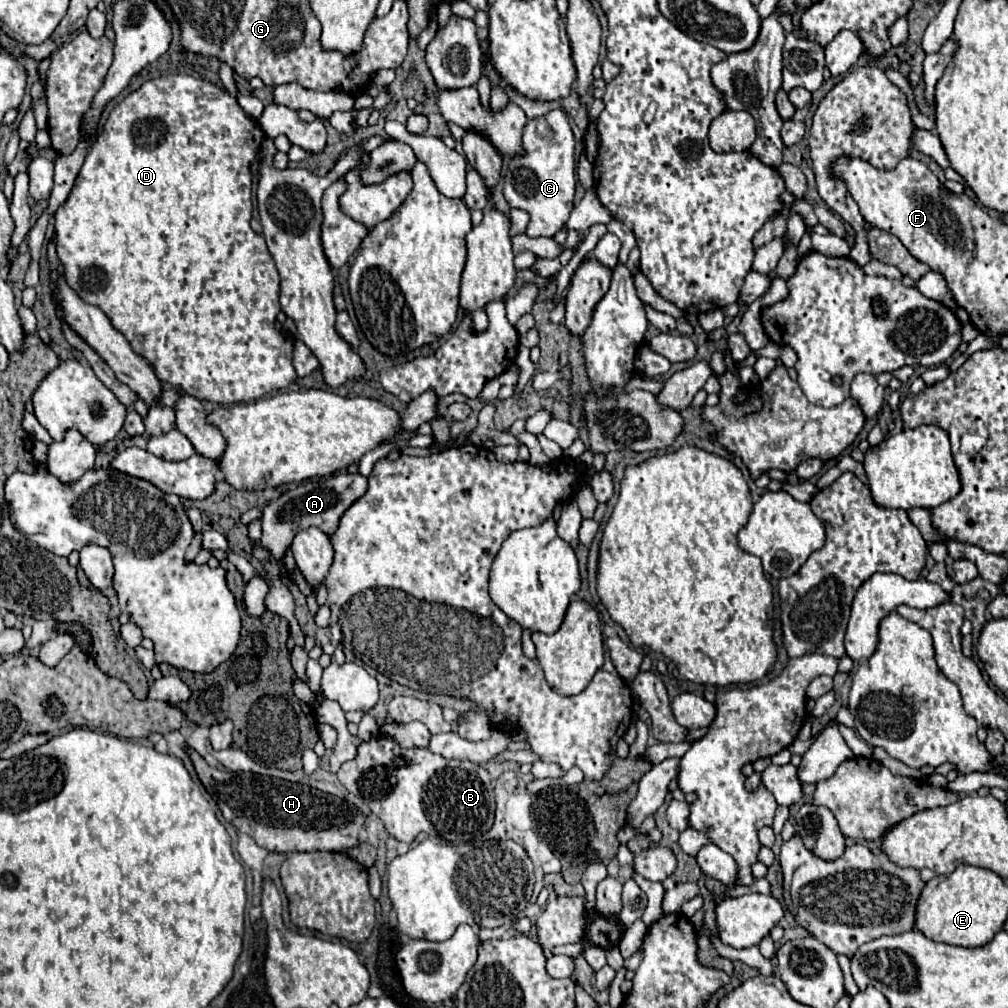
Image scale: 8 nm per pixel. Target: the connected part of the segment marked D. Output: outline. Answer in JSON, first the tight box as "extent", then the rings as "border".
{"extent":[56,74,296,404],"border":[[[168,74],[144,82],[138,90],[130,92],[106,118],[96,142],[86,154],[86,160],[78,172],[72,192],[66,202],[56,210],[56,246],[58,258],[64,266],[66,284],[88,304],[98,306],[112,322],[112,326],[126,336],[132,350],[152,362],[162,382],[182,388],[186,394],[198,400],[212,400],[216,404],[252,402],[266,394],[288,388],[296,380],[292,368],[294,342],[288,340],[280,330],[274,328],[276,314],[280,312],[278,290],[280,276],[274,260],[260,234],[250,228],[252,218],[252,174],[250,164],[258,162],[260,144],[264,132],[258,124],[244,114],[238,102],[208,80],[194,76]]]}

